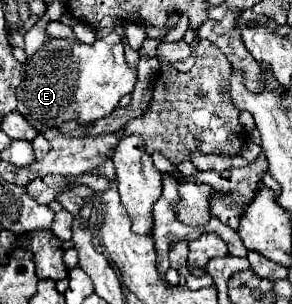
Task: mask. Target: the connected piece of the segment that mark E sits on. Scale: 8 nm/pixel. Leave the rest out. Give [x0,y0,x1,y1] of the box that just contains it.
[17,32,137,130]

